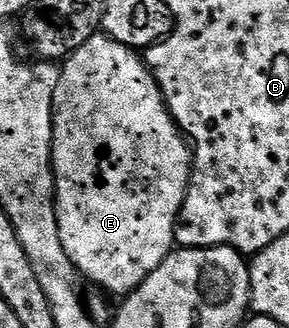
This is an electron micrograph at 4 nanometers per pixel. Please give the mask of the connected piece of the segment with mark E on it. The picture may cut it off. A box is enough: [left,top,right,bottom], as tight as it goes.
[51,35,193,295]

